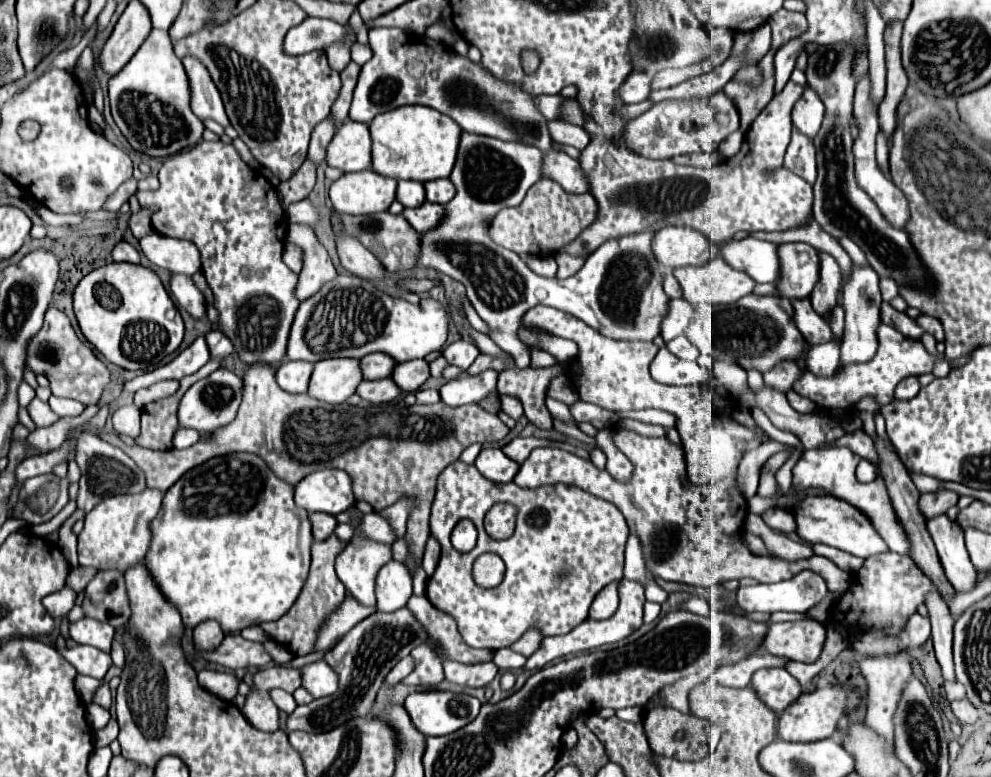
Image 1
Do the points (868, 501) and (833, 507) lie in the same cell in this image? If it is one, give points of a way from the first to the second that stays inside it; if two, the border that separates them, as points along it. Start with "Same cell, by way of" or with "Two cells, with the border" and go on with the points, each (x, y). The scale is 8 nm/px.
Two cells, with the border (829, 495), (837, 496), (842, 500), (846, 500), (846, 502), (850, 502), (856, 508), (863, 510), (875, 528)

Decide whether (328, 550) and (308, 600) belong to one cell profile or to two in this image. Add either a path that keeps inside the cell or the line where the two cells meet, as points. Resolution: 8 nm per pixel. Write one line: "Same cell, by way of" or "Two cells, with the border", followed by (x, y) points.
Same cell, by way of (322, 570)

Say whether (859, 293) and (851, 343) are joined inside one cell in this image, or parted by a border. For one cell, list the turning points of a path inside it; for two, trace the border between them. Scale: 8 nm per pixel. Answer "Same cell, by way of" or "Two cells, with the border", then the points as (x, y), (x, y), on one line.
Same cell, by way of (851, 322)

